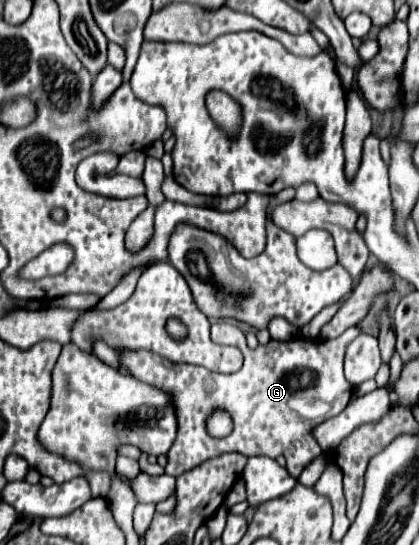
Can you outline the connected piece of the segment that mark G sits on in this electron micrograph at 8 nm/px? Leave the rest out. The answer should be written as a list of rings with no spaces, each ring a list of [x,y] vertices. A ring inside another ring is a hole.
[[[223,322],[215,324],[215,328],[223,328],[229,344],[239,344],[245,358],[239,372],[217,374],[201,366],[173,364],[151,352],[129,352],[129,356],[121,356],[123,366],[131,376],[173,396],[179,432],[167,452],[165,474],[179,476],[223,452],[241,452],[245,456],[285,456],[289,474],[299,478],[303,468],[321,454],[321,448],[317,448],[317,442],[309,436],[311,428],[343,412],[351,400],[353,386],[343,376],[343,358],[347,346],[361,334],[361,330],[353,326],[339,338],[317,342],[305,342],[301,338],[291,342],[271,340],[267,346],[251,350],[245,342],[245,334],[237,326]],[[211,408],[225,408],[233,416],[235,428],[227,438],[217,440],[207,434],[205,420]]]

